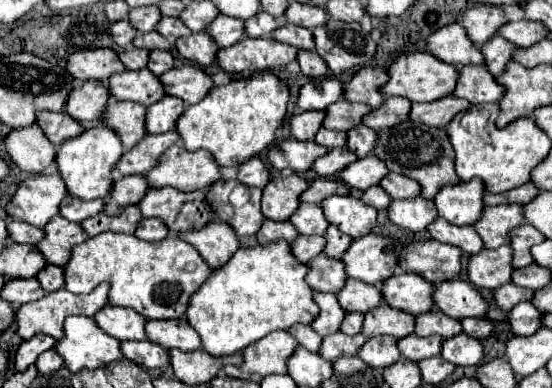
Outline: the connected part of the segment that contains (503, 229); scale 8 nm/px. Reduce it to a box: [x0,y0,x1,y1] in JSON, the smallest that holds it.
[473,204,523,248]

